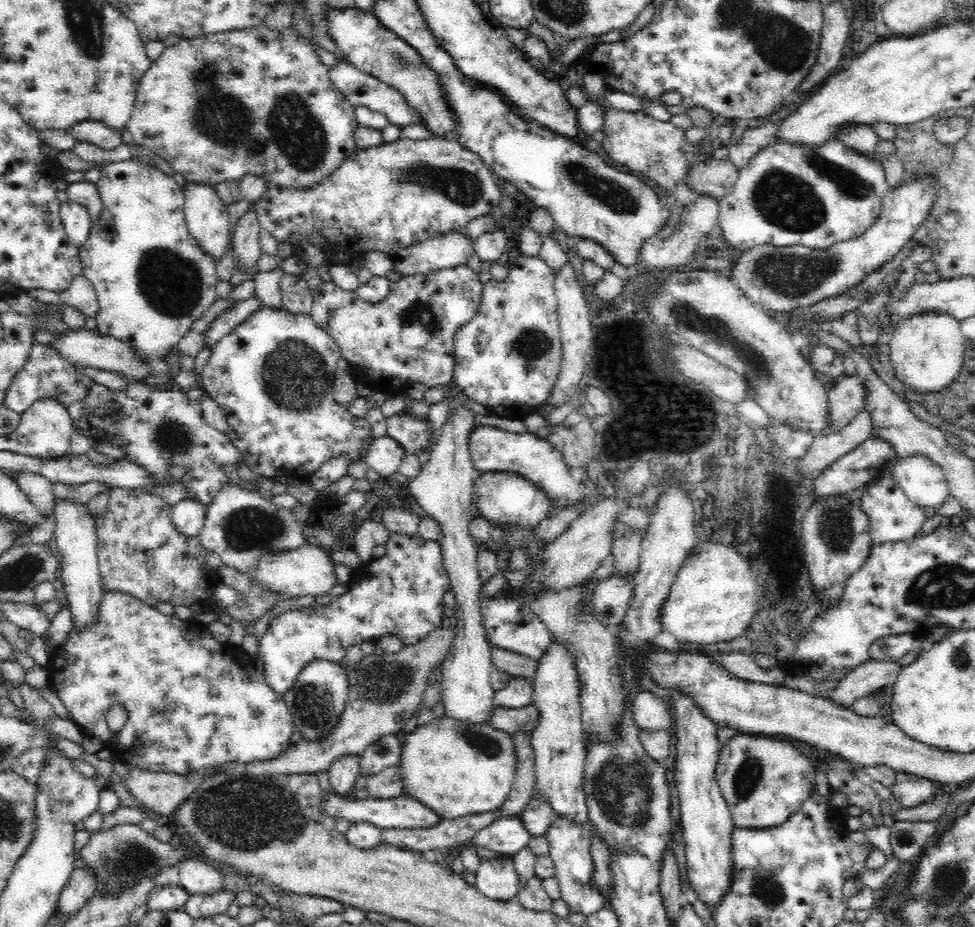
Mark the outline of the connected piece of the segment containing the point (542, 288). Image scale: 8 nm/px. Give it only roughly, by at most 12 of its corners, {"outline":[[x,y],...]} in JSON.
{"outline":[[518,256],[455,332],[451,385],[522,420],[556,388],[555,274]]}

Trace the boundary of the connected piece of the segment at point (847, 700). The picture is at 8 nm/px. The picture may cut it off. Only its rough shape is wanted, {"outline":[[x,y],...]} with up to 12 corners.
{"outline":[[869,659],[846,674],[824,699],[850,708],[893,683],[894,660]]}

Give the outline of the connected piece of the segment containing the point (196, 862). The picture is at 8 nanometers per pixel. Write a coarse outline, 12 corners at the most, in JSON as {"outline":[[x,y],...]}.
{"outline":[[200,855],[182,862],[179,884],[192,896],[218,892],[223,875]]}

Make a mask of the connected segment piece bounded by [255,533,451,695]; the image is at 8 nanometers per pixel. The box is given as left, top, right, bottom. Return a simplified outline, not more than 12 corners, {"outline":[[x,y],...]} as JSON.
{"outline":[[392,533],[328,605],[270,620],[278,694],[384,634],[416,646],[451,590],[440,543]]}

